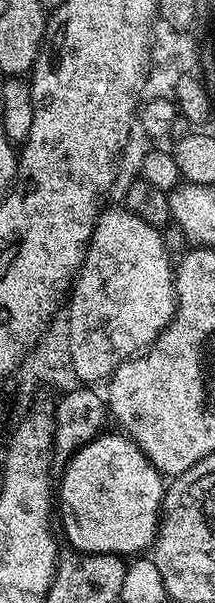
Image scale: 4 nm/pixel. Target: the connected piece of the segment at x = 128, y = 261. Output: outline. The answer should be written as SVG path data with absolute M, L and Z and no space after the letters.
M120 205L109 211L108 208L101 210L96 218L96 228L88 243L84 264L72 284L76 293L72 308L72 359L75 360L76 371L90 385L96 385L99 379L107 380L128 359L147 351L176 316L174 259L168 256L168 247L160 235L163 235L161 228L151 227L142 221L142 217Z

